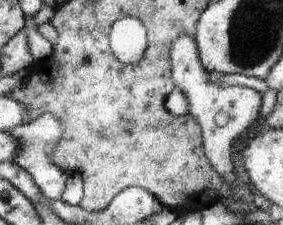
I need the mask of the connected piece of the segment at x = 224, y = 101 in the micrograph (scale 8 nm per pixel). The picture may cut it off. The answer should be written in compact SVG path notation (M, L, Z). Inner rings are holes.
M181 35L171 49L172 71L176 88L180 89L189 103L188 115L194 117L203 129L204 149L211 168L215 169L234 189L232 144L259 116L261 94L250 88L230 86L221 88L208 80L208 70L201 65L197 42L191 35Z

